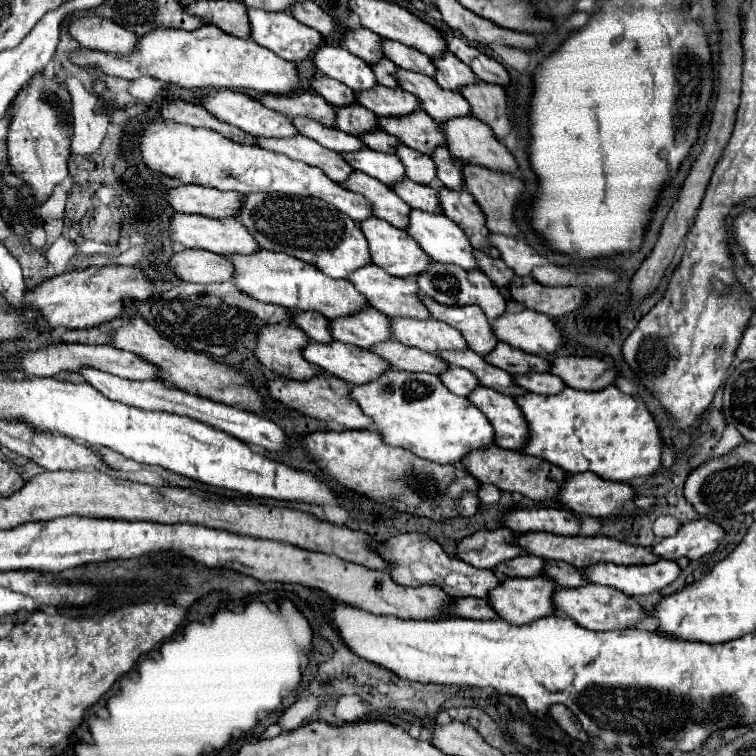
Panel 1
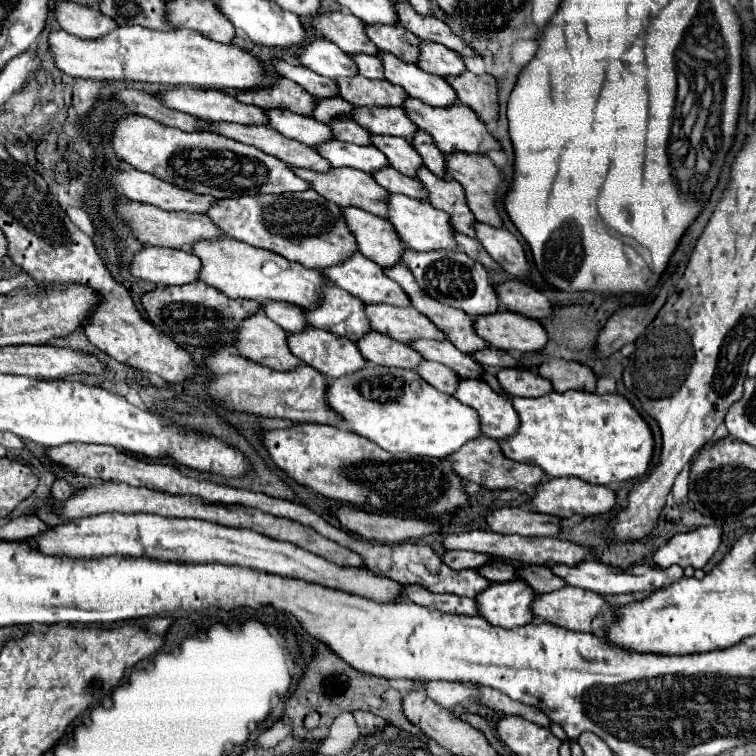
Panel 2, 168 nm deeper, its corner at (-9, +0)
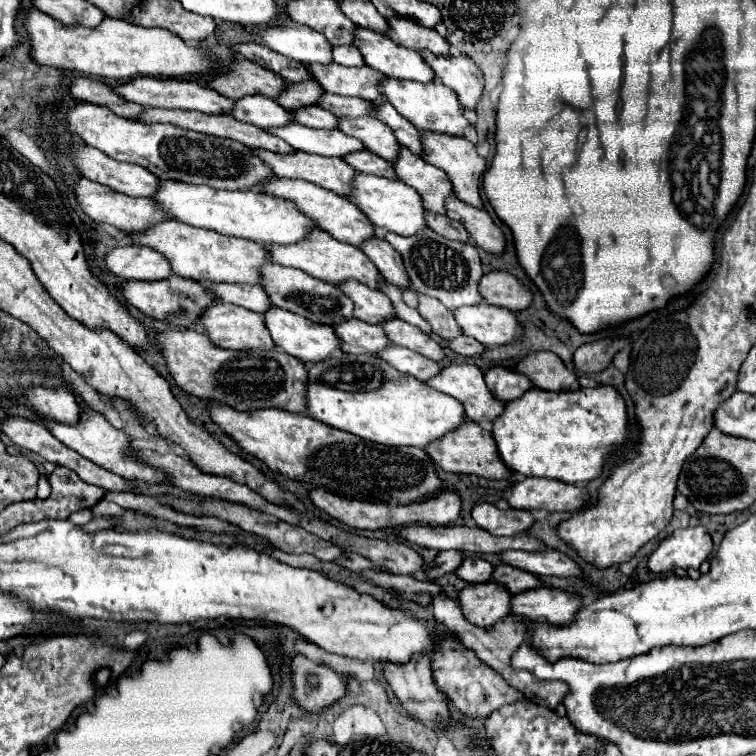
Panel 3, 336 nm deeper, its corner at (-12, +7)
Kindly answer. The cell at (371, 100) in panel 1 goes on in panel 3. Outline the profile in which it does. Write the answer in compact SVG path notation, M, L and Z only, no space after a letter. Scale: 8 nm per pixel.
M306 63L304 67L312 75L312 79L322 89L326 89L326 93L352 95L352 97L360 97L360 99L372 101L372 103L382 99L380 81L384 79L384 75L376 73L376 69L368 69L368 65L344 67L344 65L336 65L336 63L328 63L328 65Z

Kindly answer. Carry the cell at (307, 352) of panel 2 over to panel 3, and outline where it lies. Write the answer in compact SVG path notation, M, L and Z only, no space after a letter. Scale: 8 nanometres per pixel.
M270 307L264 313L264 325L272 337L272 341L276 343L276 347L284 349L288 355L300 359L300 361L322 361L324 357L330 357L334 351L340 349L340 341L334 333L334 329L330 325L320 325L320 323L312 323L296 313L288 313L286 309L280 307Z

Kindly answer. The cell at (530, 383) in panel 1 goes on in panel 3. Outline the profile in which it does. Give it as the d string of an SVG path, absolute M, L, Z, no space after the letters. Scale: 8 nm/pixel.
M492 367L484 379L486 379L490 393L502 403L516 399L530 389L528 377L524 377L522 373L504 369L504 367Z

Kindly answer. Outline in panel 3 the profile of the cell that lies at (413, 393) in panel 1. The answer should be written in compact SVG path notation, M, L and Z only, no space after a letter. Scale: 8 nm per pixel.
M338 353L324 361L306 363L308 367L308 417L334 429L352 433L382 445L424 447L464 423L464 407L412 375L396 373L376 355Z

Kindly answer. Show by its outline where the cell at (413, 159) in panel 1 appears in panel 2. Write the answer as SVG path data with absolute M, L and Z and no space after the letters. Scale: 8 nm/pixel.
M373 134L373 144L389 158L389 164L395 170L403 172L405 176L417 178L417 172L423 166L423 160L417 154L417 150L405 138Z

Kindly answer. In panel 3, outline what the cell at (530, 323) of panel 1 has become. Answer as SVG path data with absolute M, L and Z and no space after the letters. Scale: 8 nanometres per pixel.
M482 301L472 307L456 307L454 319L464 335L480 341L484 347L506 345L520 337L520 323L508 309Z

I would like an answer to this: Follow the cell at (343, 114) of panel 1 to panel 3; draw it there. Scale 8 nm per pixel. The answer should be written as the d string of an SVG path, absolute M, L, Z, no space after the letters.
M304 79L300 83L288 83L286 89L280 93L278 103L284 109L298 109L304 105L316 105L316 101L320 99L320 93L324 93L320 89L320 85L316 85L316 81L312 79Z

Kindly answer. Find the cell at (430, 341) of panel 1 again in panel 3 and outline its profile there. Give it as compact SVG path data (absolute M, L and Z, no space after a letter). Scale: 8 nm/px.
M354 279L338 283L338 289L352 299L356 319L380 325L388 317L394 317L394 307L390 299L378 289L370 289L368 285L362 285Z

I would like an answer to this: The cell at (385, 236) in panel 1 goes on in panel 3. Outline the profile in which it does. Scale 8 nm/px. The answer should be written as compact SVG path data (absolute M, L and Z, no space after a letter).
M274 177L274 179L266 181L266 183L262 183L260 193L266 193L266 195L272 195L276 199L294 203L300 213L304 213L308 219L312 219L318 225L318 229L330 233L338 241L344 241L344 243L350 243L350 245L358 247L360 241L366 241L368 237L374 235L374 225L360 213L360 209L356 209L356 205L352 205L342 195L336 195L336 193L326 191L326 189L320 189L320 187L316 187L316 185L308 183L308 181Z

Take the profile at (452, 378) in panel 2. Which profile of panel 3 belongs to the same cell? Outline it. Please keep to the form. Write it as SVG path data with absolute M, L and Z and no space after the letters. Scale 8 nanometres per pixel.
M396 345L384 347L380 353L376 353L376 357L386 361L396 371L416 377L418 381L428 381L428 377L434 377L440 371L440 365L436 361L430 361L410 349L396 347Z

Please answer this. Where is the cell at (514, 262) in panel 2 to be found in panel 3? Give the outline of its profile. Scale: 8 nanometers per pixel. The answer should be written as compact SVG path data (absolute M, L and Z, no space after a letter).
M456 195L446 197L444 207L450 219L462 223L464 229L468 229L468 235L476 243L476 247L484 247L484 251L488 253L504 251L504 233L500 227L494 225L494 221L484 209L476 209L460 201Z

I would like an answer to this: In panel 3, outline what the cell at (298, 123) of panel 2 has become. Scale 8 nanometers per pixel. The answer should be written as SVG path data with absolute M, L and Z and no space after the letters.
M242 97L232 105L228 115L244 123L258 125L262 129L292 123L292 117L288 117L288 109L276 105L276 101L268 97Z

